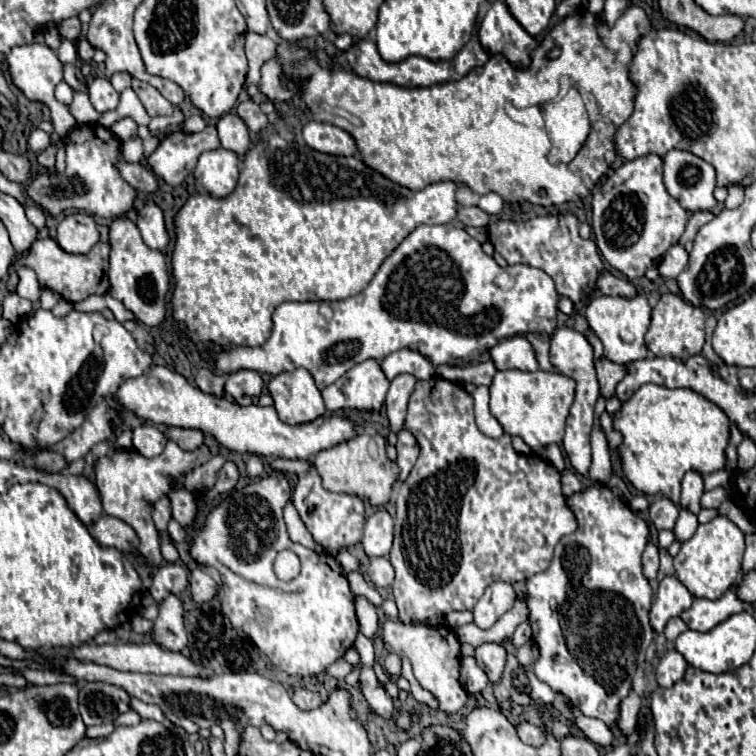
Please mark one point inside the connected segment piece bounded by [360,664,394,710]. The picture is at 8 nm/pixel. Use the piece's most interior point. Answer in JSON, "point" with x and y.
{"point":[376,695]}

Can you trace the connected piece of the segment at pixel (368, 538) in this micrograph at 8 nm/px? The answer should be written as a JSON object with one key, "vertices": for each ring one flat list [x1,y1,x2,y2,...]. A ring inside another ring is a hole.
{"vertices":[[386,508,376,510,366,520,362,546,370,558,388,557,392,548,392,526,394,526,394,520]]}

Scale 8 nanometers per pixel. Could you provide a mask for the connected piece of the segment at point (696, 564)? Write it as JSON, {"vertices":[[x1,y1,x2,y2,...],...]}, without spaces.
{"vertices":[[716,516,706,524,698,524,698,530,690,540,686,540,674,558,676,578,694,594,696,598,718,600,742,572,742,554,744,554,744,534,730,522,726,516]]}

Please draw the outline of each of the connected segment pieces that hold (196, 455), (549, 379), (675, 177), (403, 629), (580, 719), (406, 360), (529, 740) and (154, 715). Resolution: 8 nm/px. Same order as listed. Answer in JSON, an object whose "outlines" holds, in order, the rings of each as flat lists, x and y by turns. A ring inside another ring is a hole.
{"outlines":[[[170,440,166,444,164,452,156,458,144,458,140,452,134,452,134,450,116,450,114,456,102,456,96,460,96,464,94,464,96,486,100,490,104,512,108,516,124,520,128,526,132,526,136,530,136,534,140,536,138,550,150,564,158,566,162,562,160,536,158,536,158,530,154,528,152,514,150,514,152,504,168,494,174,480,184,478,190,470,208,462,210,458,212,458,212,454,210,454,208,446,200,446,192,452,186,452,176,442]],[[498,370,490,384,490,412,506,434,520,436,534,452,538,452,550,442,562,442,564,422,574,400,574,386,574,380,558,372]],[[670,150,664,158,664,186,688,212,712,210,718,202,714,198,716,170,706,160,686,150]],[[386,620,382,624,382,642,384,648,388,652,398,654,400,658,408,658,414,670,416,680,420,682,422,688,430,690,438,702,440,702,440,710,444,712,458,712,466,700,468,694,466,690,460,686,458,680,458,670,460,670,460,642,454,634,454,630,450,630,448,626,406,626,402,622,392,622]],[[572,706,572,712,574,712,574,724,586,734,588,740,592,740,594,744,600,744,604,748,608,748,612,744,612,732,606,724,602,724,602,720,596,720,596,718,586,718,582,716,582,712,578,712,576,706]],[[400,348,392,354,388,354,382,360,382,370,386,372,388,380,392,380,394,376,404,374,404,372,414,374,418,380,428,380,436,372,434,364,426,356,422,356,420,352,410,350,410,348]],[[520,722,516,728,518,728,518,736,520,736,520,740,526,742,526,744,530,744,530,746,542,746,542,744,546,742,544,732,542,732,538,726,534,726,534,724]],[[132,698,132,710,136,710,140,714,142,720,156,720,156,722,164,722,164,714,156,704,146,704,138,698]]]}

